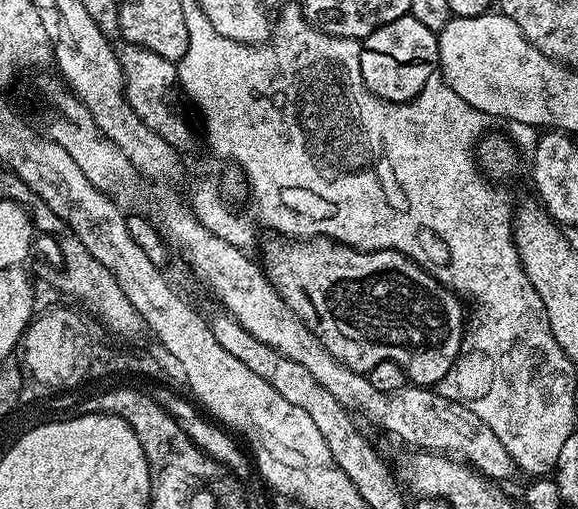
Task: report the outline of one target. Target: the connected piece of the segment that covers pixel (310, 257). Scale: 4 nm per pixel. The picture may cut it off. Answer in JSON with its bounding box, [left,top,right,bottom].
[261,237,465,387]

